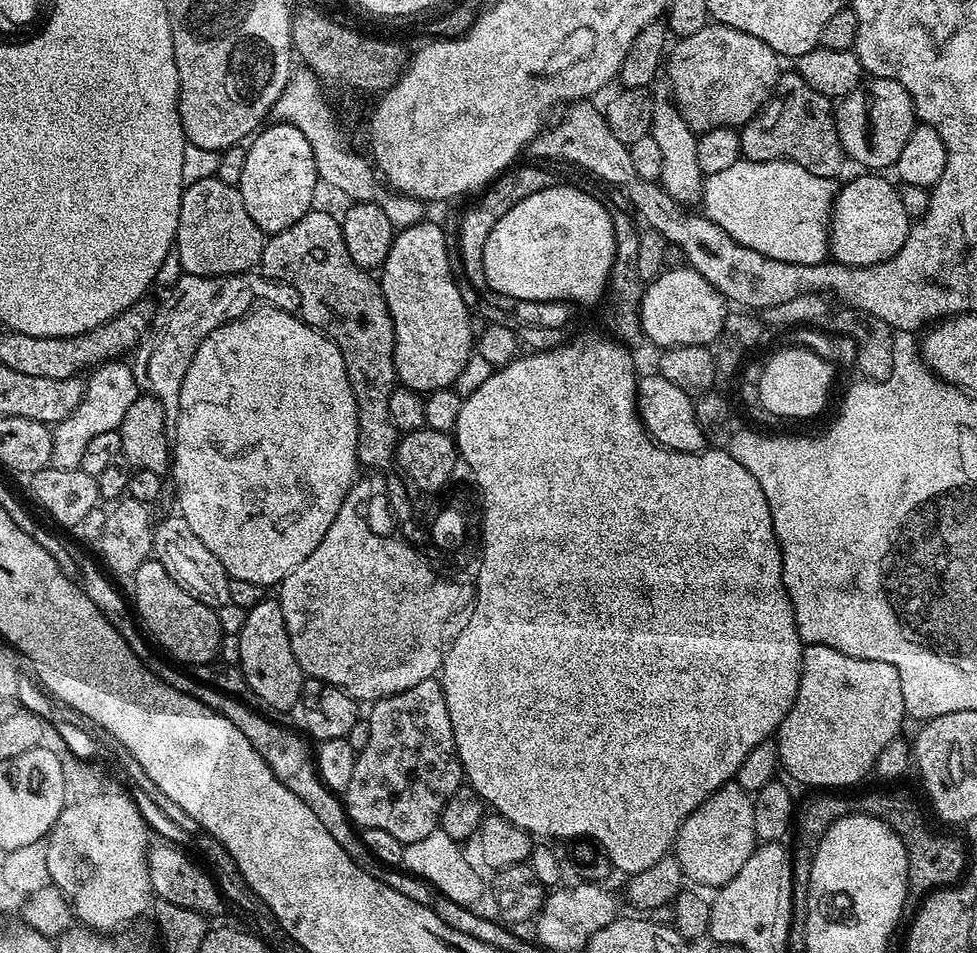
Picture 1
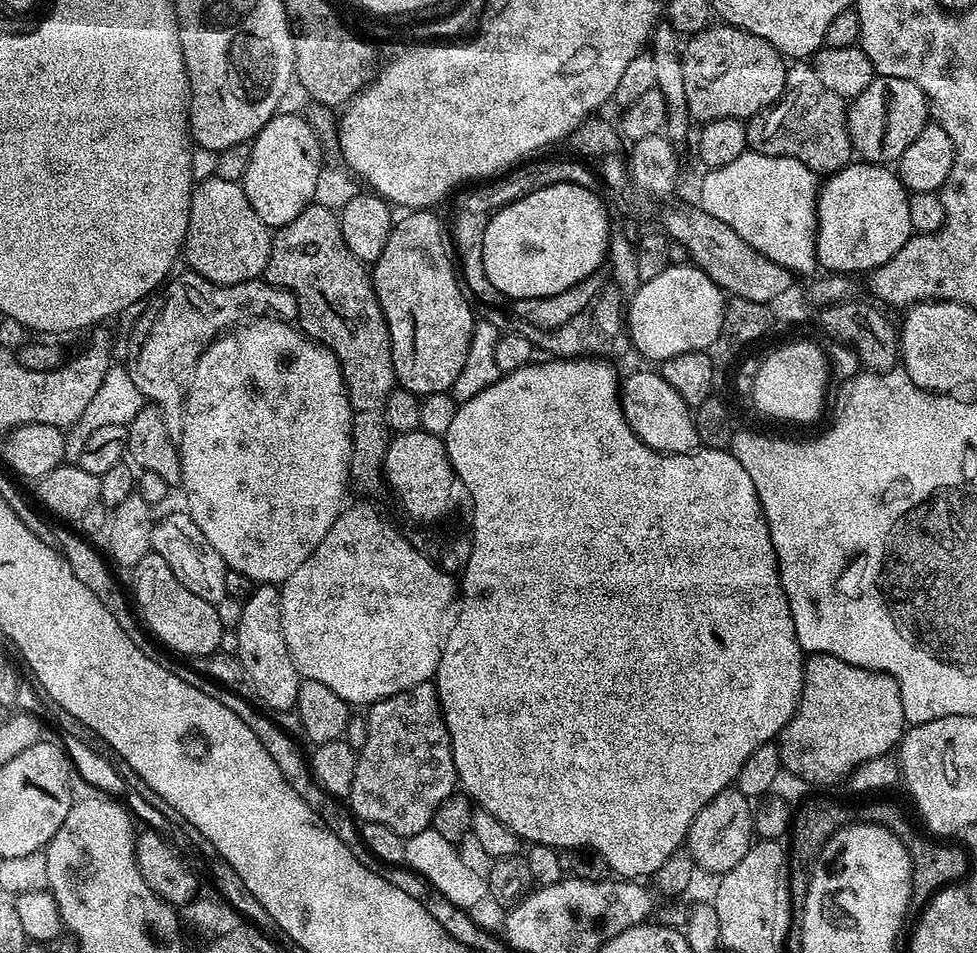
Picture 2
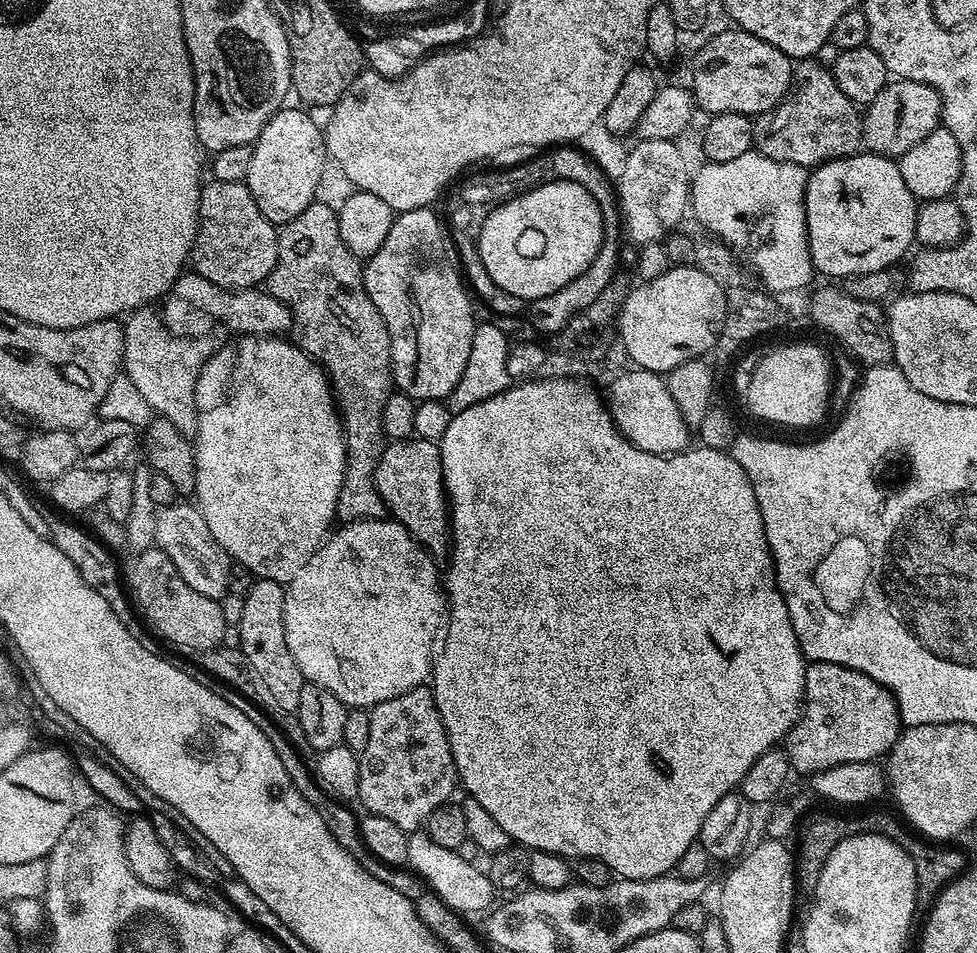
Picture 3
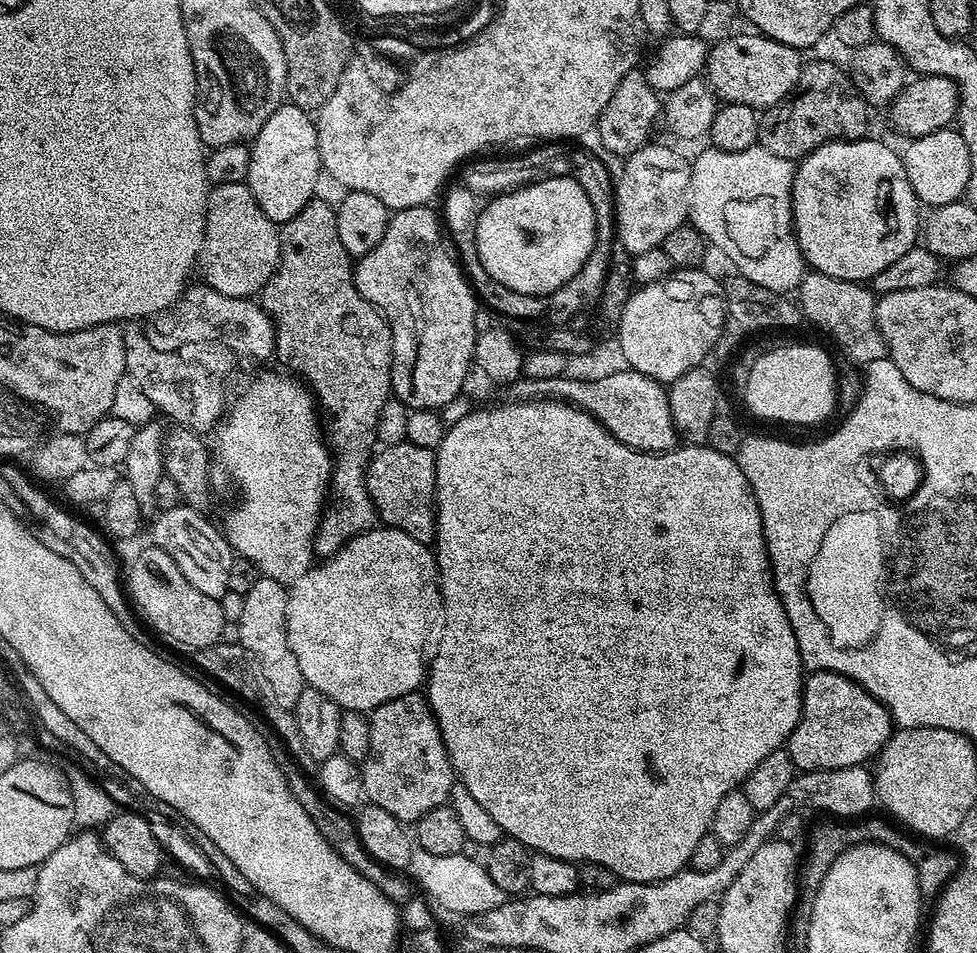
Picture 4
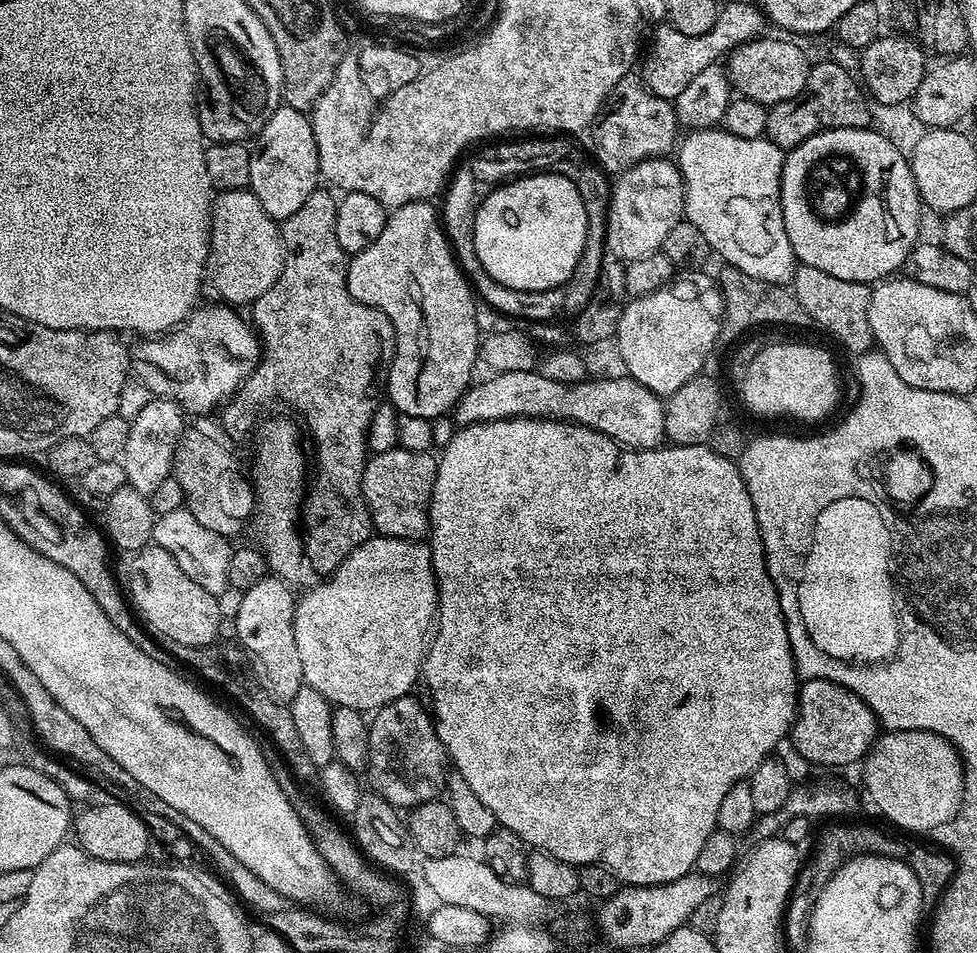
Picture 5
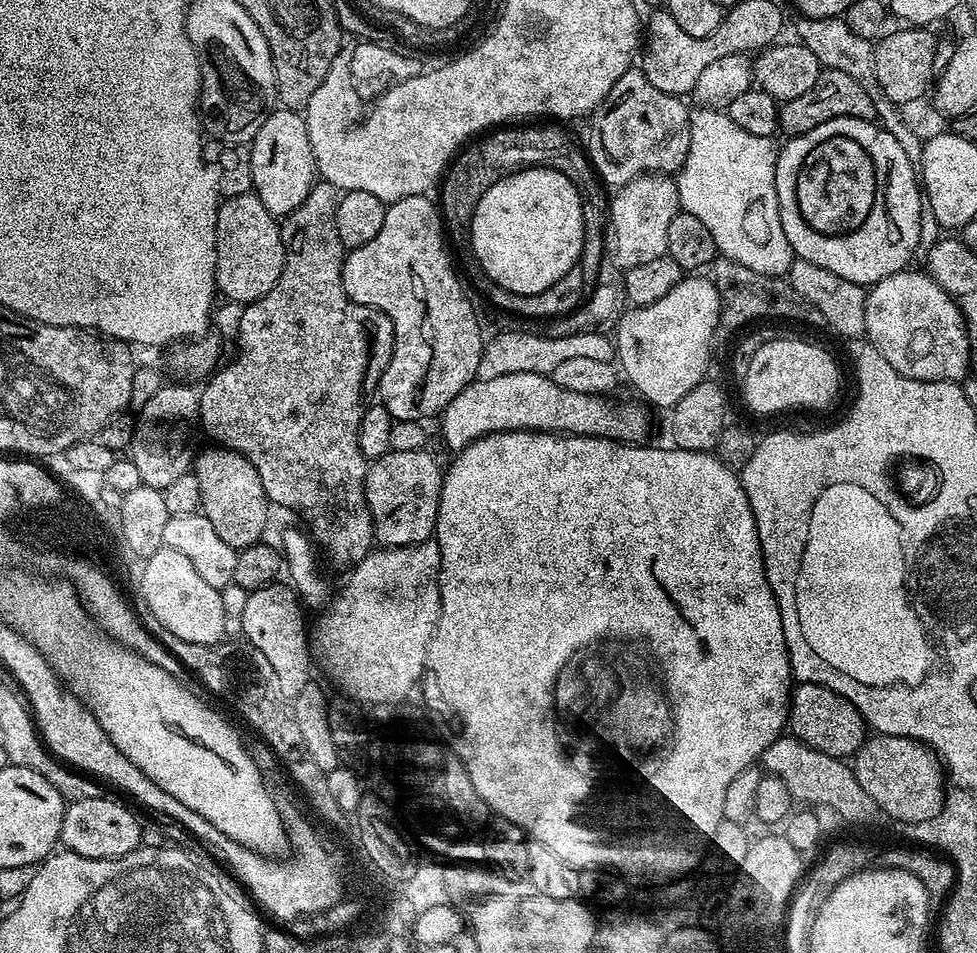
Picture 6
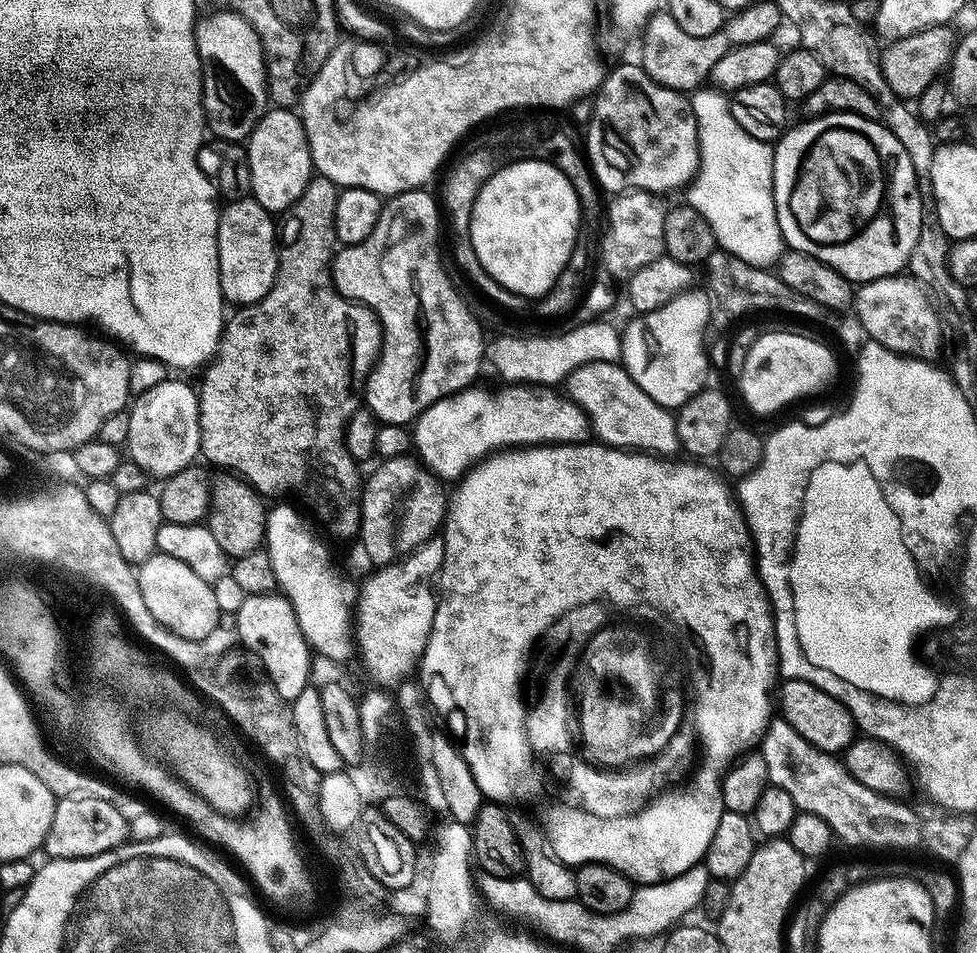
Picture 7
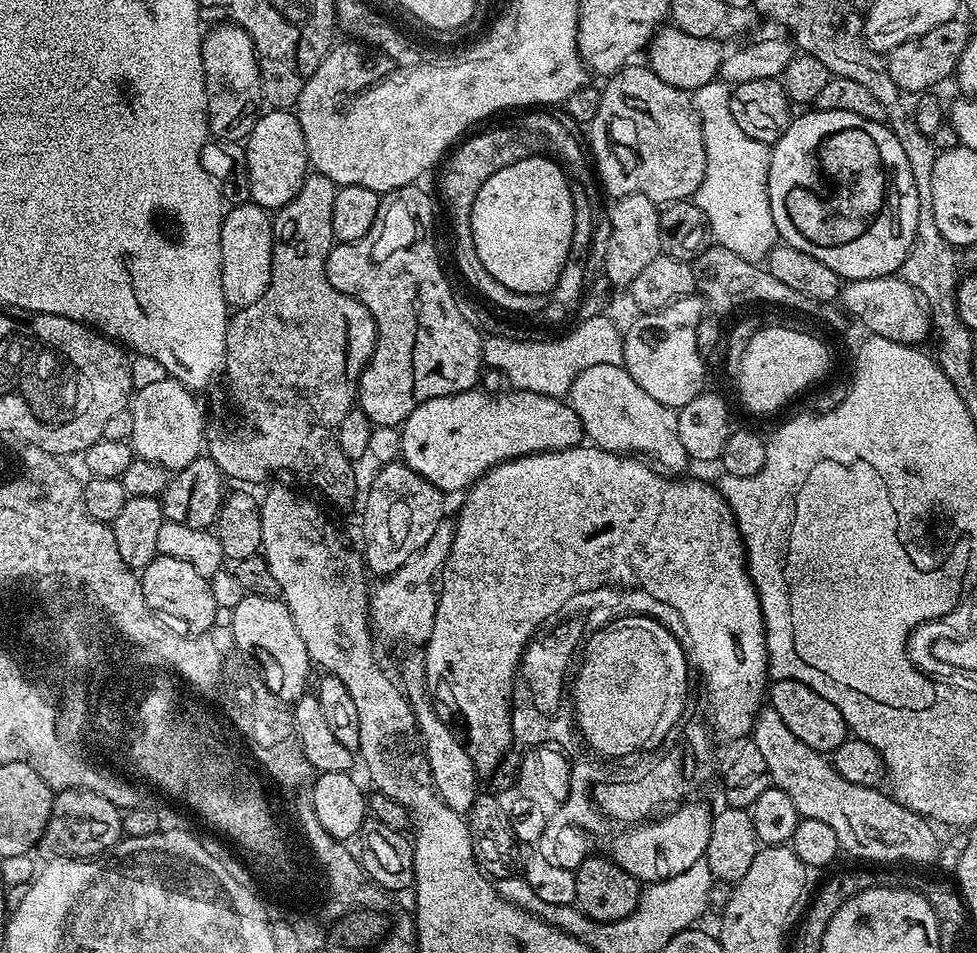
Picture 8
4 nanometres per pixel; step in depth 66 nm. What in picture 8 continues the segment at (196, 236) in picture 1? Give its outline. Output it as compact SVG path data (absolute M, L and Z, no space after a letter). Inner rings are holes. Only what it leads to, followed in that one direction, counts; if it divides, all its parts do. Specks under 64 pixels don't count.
M250 200L233 205L222 226L222 290L229 307L245 308L265 293L272 273L272 226L267 209Z

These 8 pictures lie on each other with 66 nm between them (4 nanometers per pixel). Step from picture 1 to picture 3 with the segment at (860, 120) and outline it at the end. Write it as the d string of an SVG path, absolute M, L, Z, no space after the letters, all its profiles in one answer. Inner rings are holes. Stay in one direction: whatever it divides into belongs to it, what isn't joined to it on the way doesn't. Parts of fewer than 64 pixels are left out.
M893 79L882 90L878 90L878 96L874 102L870 102L862 112L862 144L865 149L879 156L898 158L910 150L910 146L918 146L926 134L930 134L936 128L941 127L940 95L930 86L922 82L910 82L909 80Z

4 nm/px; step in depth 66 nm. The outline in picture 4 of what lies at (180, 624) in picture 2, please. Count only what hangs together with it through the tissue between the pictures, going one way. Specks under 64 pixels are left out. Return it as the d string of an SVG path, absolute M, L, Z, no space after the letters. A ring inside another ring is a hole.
M147 546L126 568L126 592L137 617L141 616L158 635L187 650L221 643L224 632L224 612L220 600L202 594L202 590L186 582L186 574L178 570L174 558L161 548Z

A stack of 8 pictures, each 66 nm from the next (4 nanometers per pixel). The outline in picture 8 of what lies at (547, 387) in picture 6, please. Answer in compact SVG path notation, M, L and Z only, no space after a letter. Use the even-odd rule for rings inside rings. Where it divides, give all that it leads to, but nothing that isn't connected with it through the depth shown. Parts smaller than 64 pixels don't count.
M507 390L508 392L500 392L497 396L491 396L488 392L480 391L455 392L452 396L443 396L442 398L434 398L430 402L422 402L422 406L415 408L404 419L404 423L400 428L400 455L403 463L407 464L410 470L422 474L422 478L429 480L435 488L440 489L445 494L460 491L460 493L463 493L471 488L488 469L495 468L497 464L504 464L508 460L516 460L519 456L533 456L536 452L561 452L567 448L577 447L585 439L584 427L578 418L578 414L573 410L571 403L565 402L559 396L547 396L537 392L522 392L519 390Z

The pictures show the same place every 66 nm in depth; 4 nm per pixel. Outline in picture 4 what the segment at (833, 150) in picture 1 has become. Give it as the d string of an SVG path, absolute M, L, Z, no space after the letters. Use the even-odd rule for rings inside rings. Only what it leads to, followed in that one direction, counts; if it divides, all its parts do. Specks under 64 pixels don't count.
M812 60L809 64L807 61L801 67L796 89L761 115L758 130L759 147L770 150L770 154L778 154L778 158L798 162L803 156L810 154L818 146L830 143L831 140L865 139L869 135L868 112L870 113L870 105L853 86L851 75L845 69L843 72L832 60Z

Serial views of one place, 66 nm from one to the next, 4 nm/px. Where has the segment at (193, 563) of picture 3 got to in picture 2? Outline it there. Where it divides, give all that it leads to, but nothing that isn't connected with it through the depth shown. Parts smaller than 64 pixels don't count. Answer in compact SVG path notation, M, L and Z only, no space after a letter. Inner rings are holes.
M187 511L172 512L155 521L152 530L152 551L162 554L174 574L187 588L194 590L198 598L206 598L206 602L217 604L223 596L228 595L226 590L226 574L230 571L224 559L210 546L206 534L192 521Z

